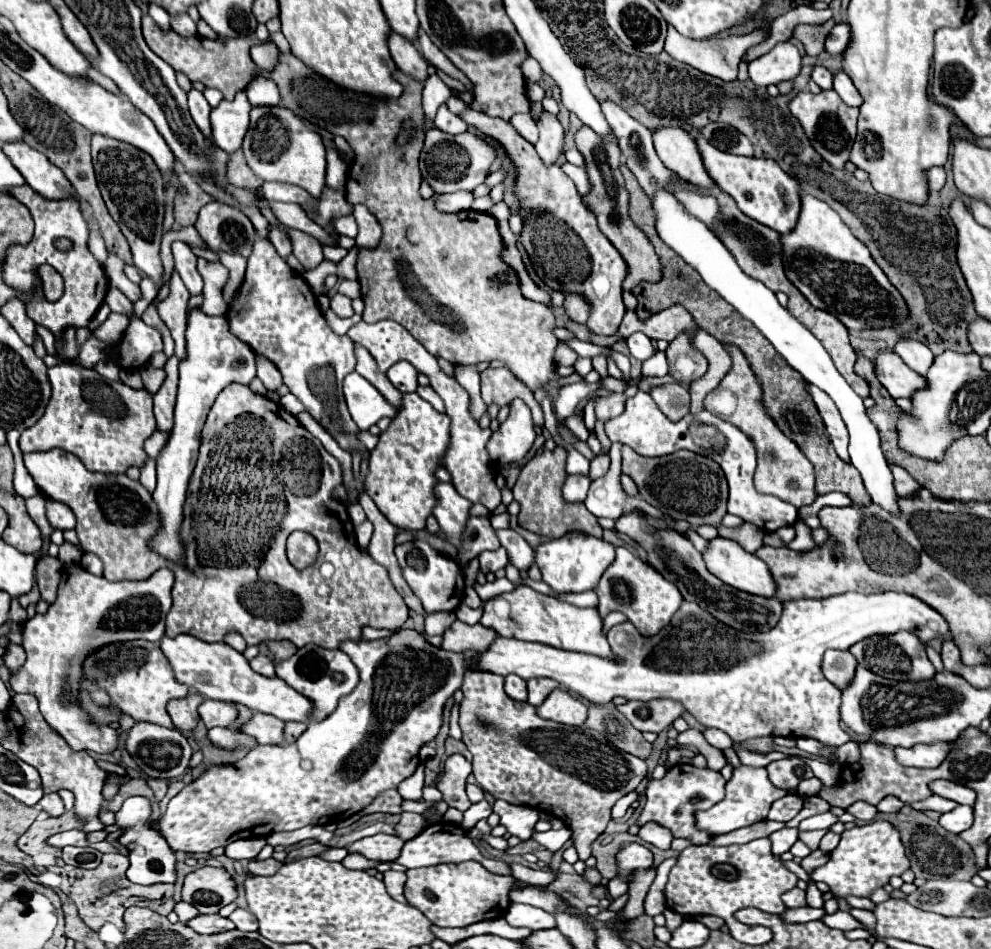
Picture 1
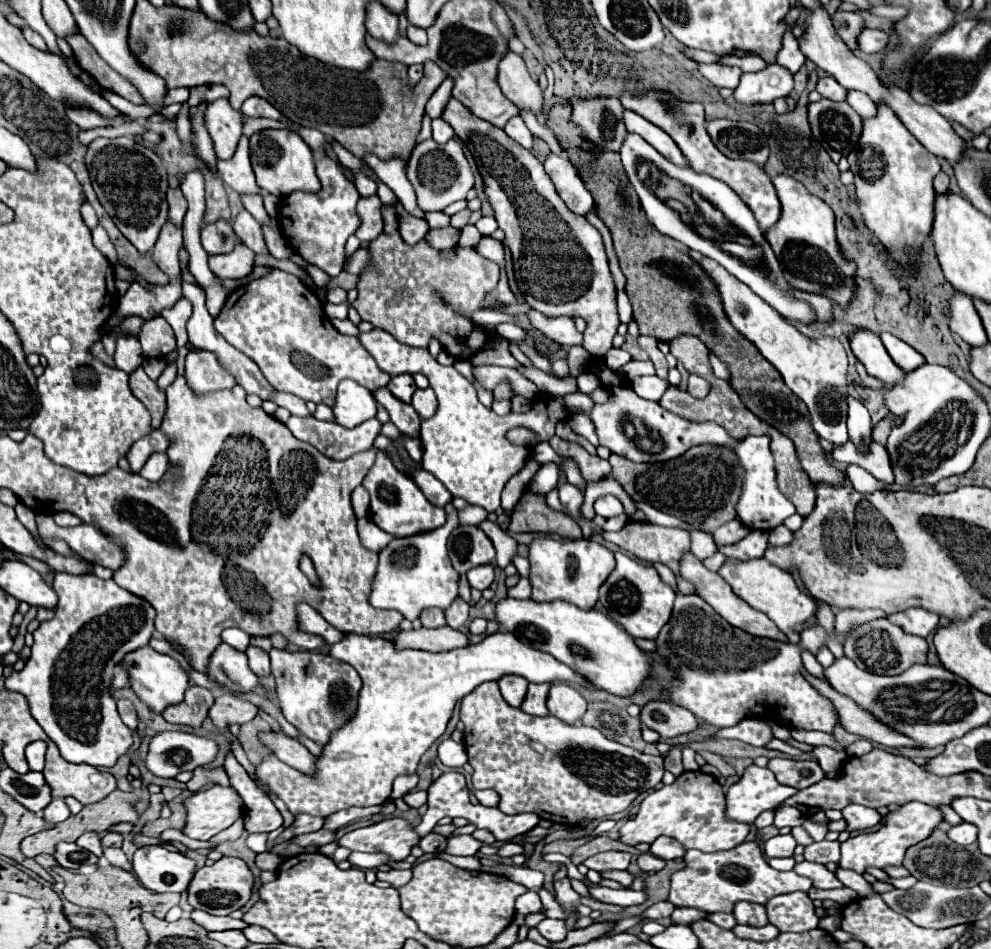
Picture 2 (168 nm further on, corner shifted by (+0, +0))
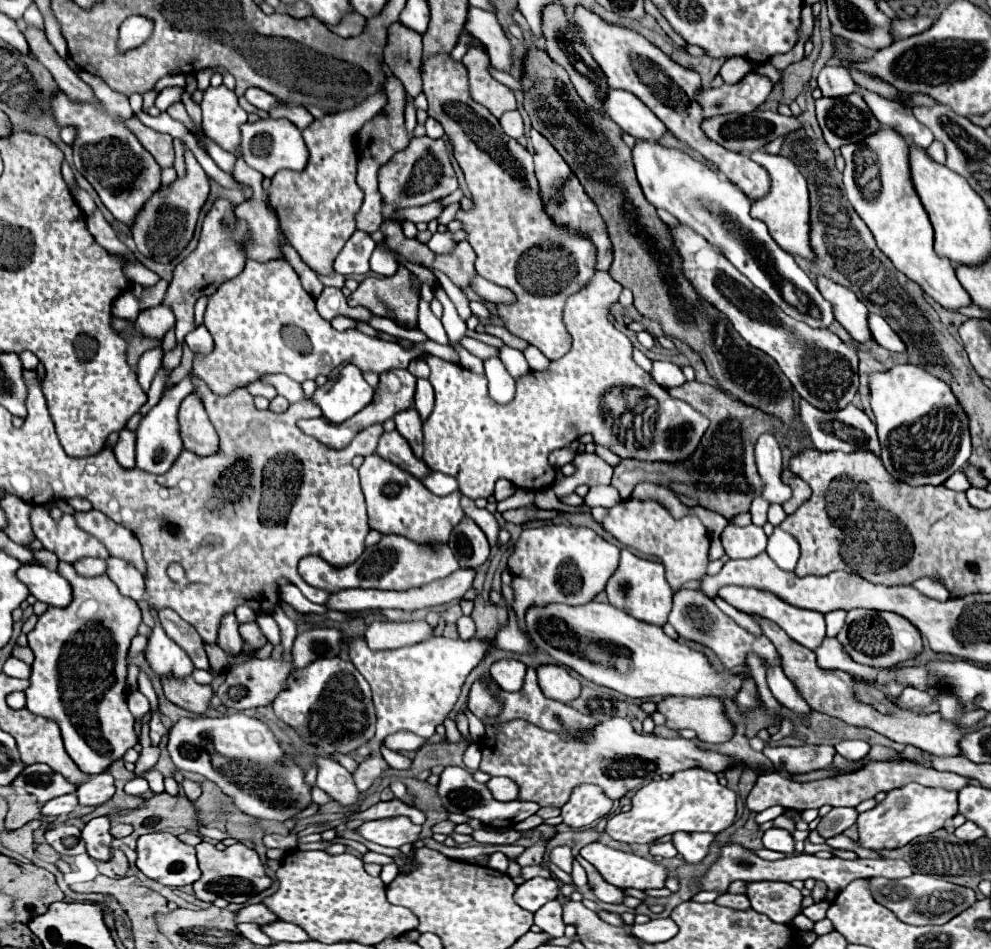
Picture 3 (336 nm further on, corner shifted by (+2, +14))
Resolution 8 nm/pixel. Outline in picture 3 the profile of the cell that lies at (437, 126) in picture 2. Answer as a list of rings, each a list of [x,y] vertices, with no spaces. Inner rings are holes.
[[[428,117],[428,119],[426,119],[426,135],[428,135],[428,137],[432,137],[432,139],[444,137],[444,127],[442,127],[436,119]]]

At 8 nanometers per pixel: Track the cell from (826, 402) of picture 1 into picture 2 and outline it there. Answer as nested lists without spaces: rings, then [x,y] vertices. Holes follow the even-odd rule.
[[[704,257],[698,261],[700,269],[712,279],[716,291],[720,293],[724,313],[734,325],[734,329],[756,345],[760,355],[770,361],[786,381],[786,385],[806,403],[814,431],[828,439],[830,443],[846,443],[848,429],[846,429],[846,413],[848,413],[848,359],[842,343],[832,337],[818,337],[810,339],[802,335],[792,323],[786,323],[768,303],[762,303],[754,291],[750,291],[744,283],[734,279],[722,265],[714,263],[712,259]]]

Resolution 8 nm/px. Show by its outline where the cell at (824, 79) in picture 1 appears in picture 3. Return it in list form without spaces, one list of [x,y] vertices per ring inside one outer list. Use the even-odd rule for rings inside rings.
[[[824,67],[818,75],[818,87],[824,97],[844,97],[858,89],[844,67]]]

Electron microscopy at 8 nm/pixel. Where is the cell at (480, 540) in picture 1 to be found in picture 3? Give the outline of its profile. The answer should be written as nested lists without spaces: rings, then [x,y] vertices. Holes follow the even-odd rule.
[[[464,517],[452,529],[450,539],[448,539],[448,547],[452,549],[460,567],[476,569],[490,555],[490,545],[488,545],[488,539],[484,537],[484,531],[470,517]]]

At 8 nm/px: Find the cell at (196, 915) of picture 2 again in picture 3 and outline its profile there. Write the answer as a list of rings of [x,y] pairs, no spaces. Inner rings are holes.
[[[246,905],[246,907],[236,911],[236,923],[244,923],[244,921],[262,925],[262,923],[276,921],[276,915],[270,913],[264,905]]]

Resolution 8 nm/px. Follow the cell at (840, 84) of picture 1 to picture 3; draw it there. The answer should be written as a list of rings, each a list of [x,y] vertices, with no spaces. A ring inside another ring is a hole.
[[[860,87],[858,93],[864,97],[864,101],[868,103],[870,111],[874,113],[874,117],[882,125],[890,125],[896,131],[900,131],[902,135],[912,137],[914,145],[918,145],[922,149],[926,149],[934,141],[930,129],[924,127],[920,121],[916,121],[916,117],[912,115],[910,107],[904,107],[900,103],[888,101],[888,99],[884,99],[884,97],[880,97],[880,95],[864,89],[864,87]]]

